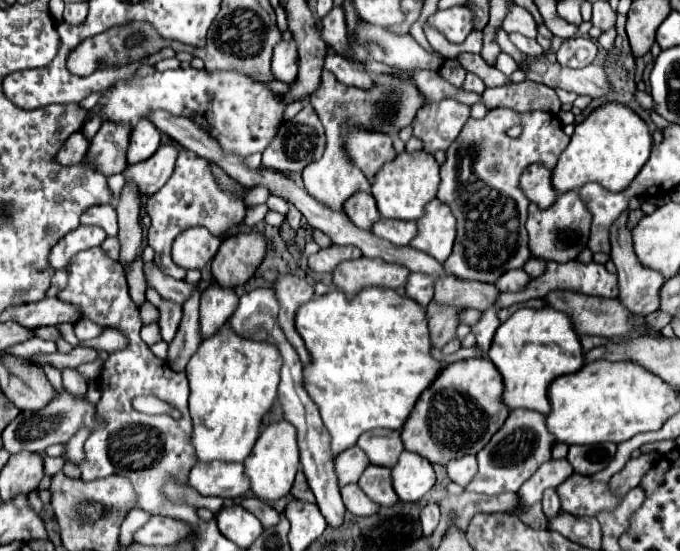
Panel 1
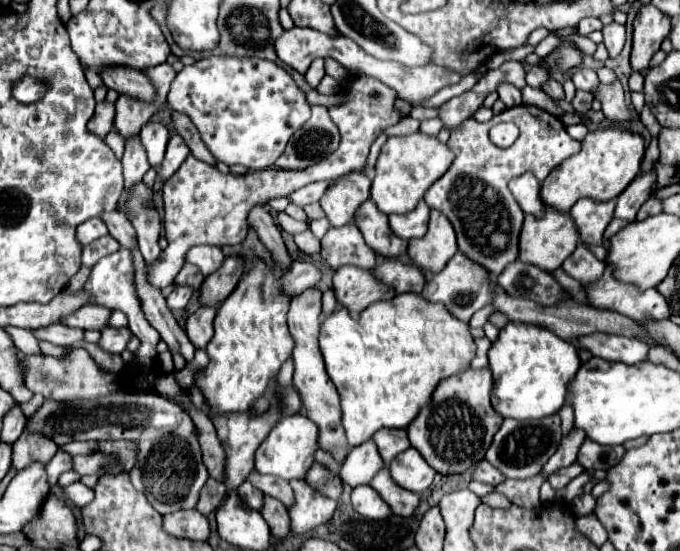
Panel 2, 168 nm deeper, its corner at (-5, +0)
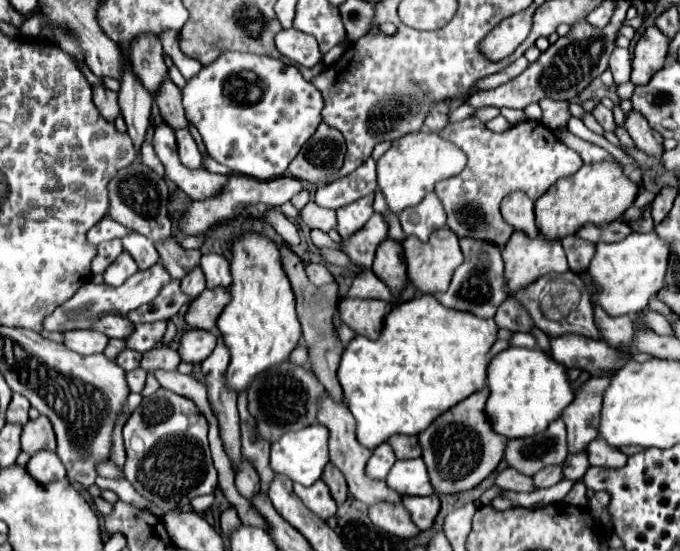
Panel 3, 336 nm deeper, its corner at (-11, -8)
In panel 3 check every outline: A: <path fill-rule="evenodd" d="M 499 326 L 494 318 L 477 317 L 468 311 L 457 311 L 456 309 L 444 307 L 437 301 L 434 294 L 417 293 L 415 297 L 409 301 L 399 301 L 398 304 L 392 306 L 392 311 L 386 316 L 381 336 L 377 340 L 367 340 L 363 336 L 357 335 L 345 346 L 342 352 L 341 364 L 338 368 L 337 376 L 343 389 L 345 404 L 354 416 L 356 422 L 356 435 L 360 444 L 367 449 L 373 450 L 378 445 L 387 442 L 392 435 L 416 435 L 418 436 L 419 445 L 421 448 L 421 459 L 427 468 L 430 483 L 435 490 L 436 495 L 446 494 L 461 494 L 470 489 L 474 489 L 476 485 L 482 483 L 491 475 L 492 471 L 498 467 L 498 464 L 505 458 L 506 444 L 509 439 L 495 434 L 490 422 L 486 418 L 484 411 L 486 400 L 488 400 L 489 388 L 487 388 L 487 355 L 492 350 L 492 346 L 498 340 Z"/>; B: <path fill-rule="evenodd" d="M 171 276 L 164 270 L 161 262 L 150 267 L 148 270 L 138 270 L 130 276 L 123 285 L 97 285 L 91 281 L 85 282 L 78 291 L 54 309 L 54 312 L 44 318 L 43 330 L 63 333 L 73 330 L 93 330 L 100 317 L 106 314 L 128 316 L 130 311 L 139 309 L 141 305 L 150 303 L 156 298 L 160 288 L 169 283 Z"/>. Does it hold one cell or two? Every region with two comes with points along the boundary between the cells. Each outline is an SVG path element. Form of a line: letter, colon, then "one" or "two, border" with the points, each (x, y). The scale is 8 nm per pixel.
A: two, border (486, 387), (472, 392), (442, 412), (424, 430), (416, 435)
B: one

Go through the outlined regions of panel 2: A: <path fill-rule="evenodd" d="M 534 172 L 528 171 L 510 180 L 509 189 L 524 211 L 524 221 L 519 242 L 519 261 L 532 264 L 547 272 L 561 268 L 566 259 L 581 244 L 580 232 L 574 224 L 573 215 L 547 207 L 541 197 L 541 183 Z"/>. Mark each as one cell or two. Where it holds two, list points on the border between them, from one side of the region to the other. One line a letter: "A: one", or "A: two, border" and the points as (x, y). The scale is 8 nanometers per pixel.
A: two, border (547, 207), (538, 216), (530, 213), (525, 214)

